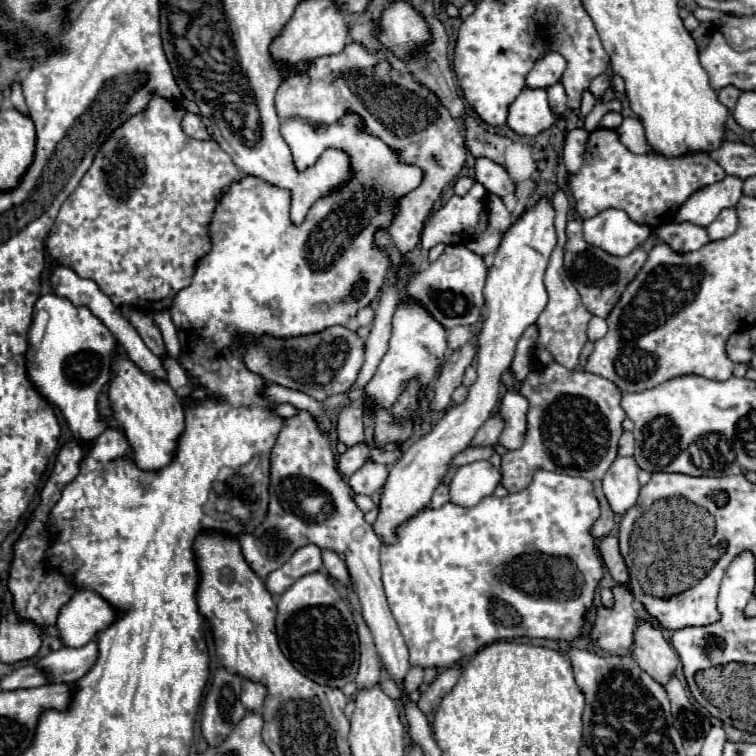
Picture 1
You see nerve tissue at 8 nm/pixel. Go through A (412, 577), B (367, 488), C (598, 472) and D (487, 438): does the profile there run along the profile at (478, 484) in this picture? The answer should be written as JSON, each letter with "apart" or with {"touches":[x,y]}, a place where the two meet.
{"A":{"touches":[473,505]},"B":"apart","C":{"touches":[500,476]},"D":"apart"}

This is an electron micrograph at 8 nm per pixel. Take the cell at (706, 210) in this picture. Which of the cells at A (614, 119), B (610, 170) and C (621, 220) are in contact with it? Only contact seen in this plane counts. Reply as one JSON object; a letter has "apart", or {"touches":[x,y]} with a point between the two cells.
{"A":"apart","B":{"touches":[695,193]},"C":"apart"}

